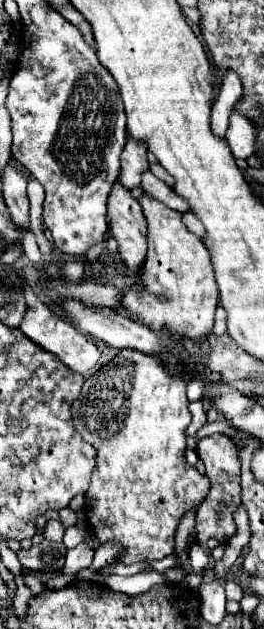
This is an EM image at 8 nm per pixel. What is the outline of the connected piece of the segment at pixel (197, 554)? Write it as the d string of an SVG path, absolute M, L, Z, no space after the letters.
M191 545L189 547L189 559L191 559L191 571L193 573L205 573L209 569L209 553L203 545Z

